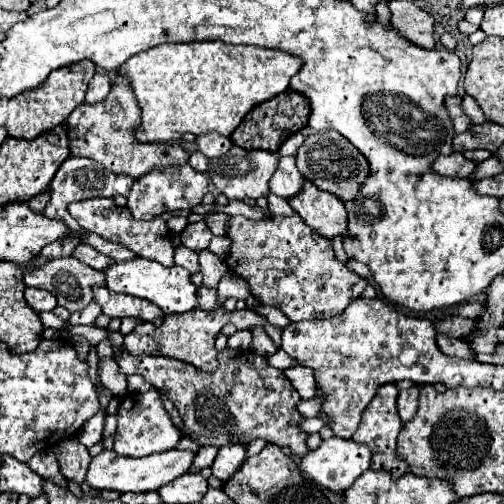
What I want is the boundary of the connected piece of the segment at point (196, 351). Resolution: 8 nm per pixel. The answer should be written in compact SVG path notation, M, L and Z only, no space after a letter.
M228 272L220 280L220 286L218 286L218 308L216 310L192 310L192 312L186 312L186 314L170 314L170 316L164 316L162 326L154 326L150 322L140 322L128 336L124 336L124 346L134 356L138 356L138 354L168 356L168 358L178 358L182 362L190 362L198 370L214 372L218 368L216 358L218 352L214 348L214 342L216 342L216 336L220 334L220 330L228 322L232 322L238 330L266 324L264 316L260 316L258 312L248 310L248 308L246 310L236 310L232 314L226 312L226 308L224 308L226 298L248 298L248 296L250 296L250 288L248 288L246 280L242 280L234 272Z

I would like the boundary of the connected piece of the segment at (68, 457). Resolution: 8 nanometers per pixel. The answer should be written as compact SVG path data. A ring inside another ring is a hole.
M66 438L54 448L54 452L64 478L82 484L86 478L86 468L90 466L90 460L92 460L92 456L88 454L88 448L82 446L78 438Z

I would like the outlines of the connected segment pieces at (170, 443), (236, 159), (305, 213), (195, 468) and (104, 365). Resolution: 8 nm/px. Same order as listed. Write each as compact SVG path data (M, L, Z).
M150 388L144 394L128 394L122 398L118 408L118 428L114 434L114 452L120 456L148 456L164 450L176 448L180 440L180 430L172 424L168 412L164 410L160 392Z
M234 146L226 156L220 156L218 160L210 160L208 176L214 182L216 190L226 194L232 200L244 200L244 198L258 200L258 198L270 194L268 182L270 182L270 176L274 174L274 170L278 168L278 160L280 158L278 158L276 152L246 150L246 148Z
M304 180L304 188L298 196L290 198L288 204L302 216L302 220L314 228L320 236L328 240L346 236L346 208L344 202L334 194L316 188L312 182Z
M215 446L201 447L194 458L194 462L190 467L190 473L198 473L201 469L210 467L218 453L219 448Z
M106 356L98 362L98 376L100 382L114 394L124 396L126 394L126 376L118 370L118 364L114 364L114 358Z

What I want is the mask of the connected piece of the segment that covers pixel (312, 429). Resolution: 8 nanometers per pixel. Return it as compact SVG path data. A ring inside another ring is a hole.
M302 418L300 420L300 428L306 434L316 434L322 426L326 426L326 420L322 420L322 418Z

